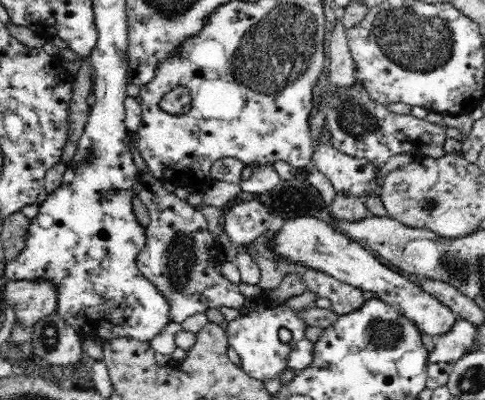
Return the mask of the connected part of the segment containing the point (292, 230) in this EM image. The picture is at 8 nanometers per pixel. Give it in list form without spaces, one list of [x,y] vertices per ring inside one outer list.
[[[297,217],[281,221],[280,235],[276,237],[277,251],[292,260],[300,260],[306,266],[320,268],[329,272],[342,283],[360,288],[363,291],[374,291],[376,297],[391,307],[398,309],[400,314],[414,322],[420,333],[428,333],[430,337],[440,337],[452,329],[458,315],[444,303],[438,301],[429,292],[420,291],[419,285],[404,279],[402,273],[394,273],[394,269],[384,266],[378,258],[362,244],[350,239],[344,232],[338,231],[329,220],[315,217]]]

